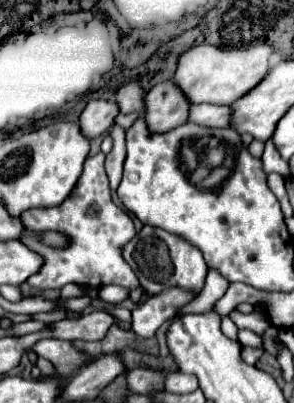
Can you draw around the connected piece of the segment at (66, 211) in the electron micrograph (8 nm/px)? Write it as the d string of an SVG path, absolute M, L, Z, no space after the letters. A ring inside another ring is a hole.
M105 153L87 157L81 179L77 181L75 189L61 205L27 209L25 213L21 213L21 223L25 227L21 235L21 243L43 257L41 269L27 281L31 287L37 287L41 291L61 289L67 283L77 283L93 289L101 289L111 283L127 289L139 287L133 269L129 269L129 265L121 257L121 239L133 239L135 227L131 217L113 203L103 163L105 163ZM47 231L57 231L67 235L71 243L63 249L59 247L51 249L49 245L41 243L43 233Z

